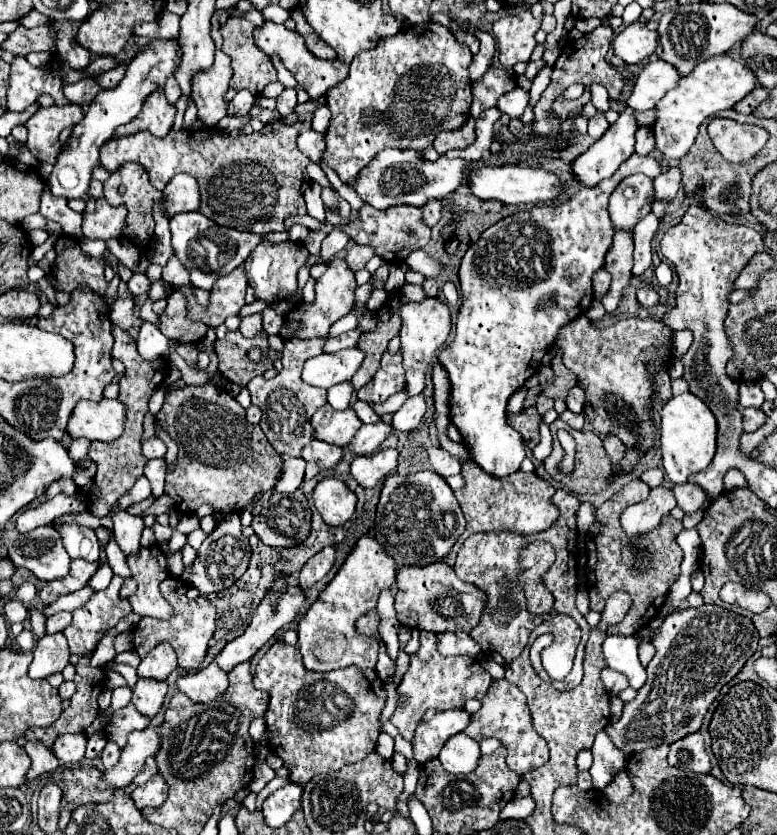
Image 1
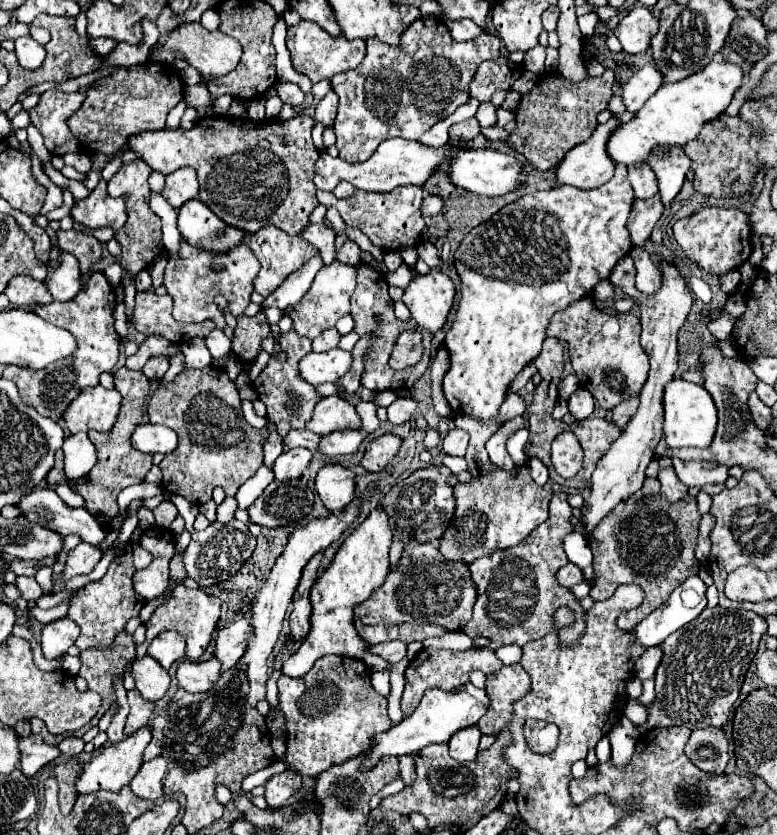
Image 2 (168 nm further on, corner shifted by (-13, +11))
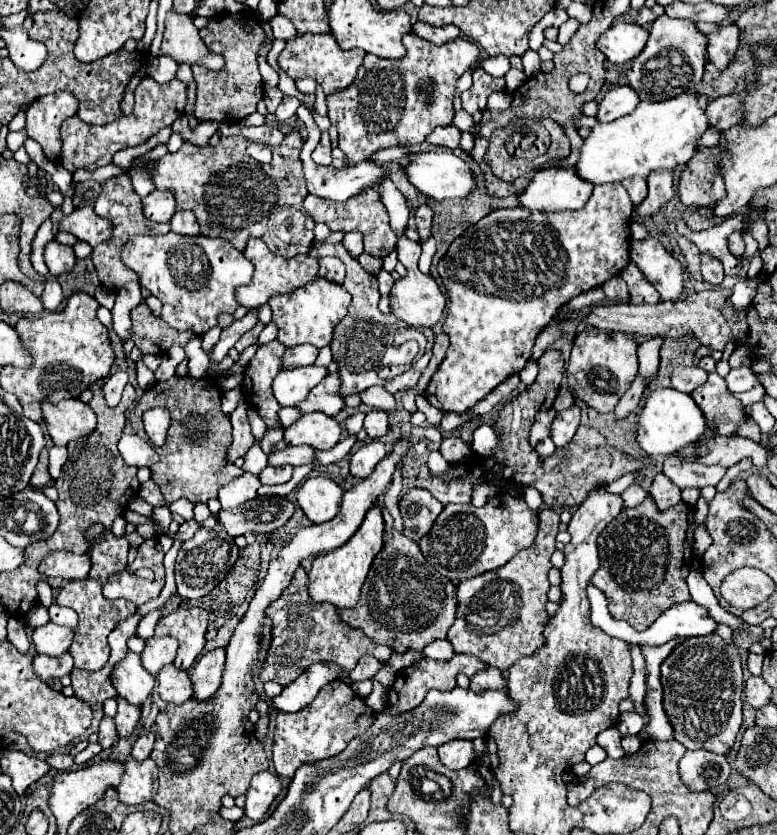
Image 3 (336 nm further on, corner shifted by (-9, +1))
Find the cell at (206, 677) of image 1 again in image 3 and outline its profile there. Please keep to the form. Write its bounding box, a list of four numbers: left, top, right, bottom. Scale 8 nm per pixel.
[158,665,192,703]

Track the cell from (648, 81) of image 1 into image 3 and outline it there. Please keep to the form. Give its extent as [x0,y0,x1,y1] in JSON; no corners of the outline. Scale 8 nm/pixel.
[596,85,640,123]

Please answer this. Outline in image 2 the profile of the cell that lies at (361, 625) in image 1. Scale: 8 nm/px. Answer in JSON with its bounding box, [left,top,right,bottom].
[356,541,478,631]

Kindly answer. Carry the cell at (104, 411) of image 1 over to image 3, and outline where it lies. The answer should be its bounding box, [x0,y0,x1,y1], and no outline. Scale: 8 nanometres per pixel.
[42,399,96,445]

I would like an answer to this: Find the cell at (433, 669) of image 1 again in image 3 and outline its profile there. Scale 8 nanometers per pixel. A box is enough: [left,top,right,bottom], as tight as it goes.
[388,653,486,715]

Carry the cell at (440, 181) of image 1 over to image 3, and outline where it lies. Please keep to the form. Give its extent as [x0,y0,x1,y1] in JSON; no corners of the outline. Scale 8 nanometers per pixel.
[296,107,386,201]

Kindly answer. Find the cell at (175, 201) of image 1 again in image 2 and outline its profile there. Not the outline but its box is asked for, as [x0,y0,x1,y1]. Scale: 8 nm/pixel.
[162,167,198,207]

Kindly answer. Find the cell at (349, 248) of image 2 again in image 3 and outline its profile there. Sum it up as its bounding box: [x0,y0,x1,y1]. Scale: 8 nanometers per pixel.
[318,257,344,285]

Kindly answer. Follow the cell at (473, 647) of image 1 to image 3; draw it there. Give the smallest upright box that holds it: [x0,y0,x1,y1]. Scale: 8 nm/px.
[260,567,392,687]

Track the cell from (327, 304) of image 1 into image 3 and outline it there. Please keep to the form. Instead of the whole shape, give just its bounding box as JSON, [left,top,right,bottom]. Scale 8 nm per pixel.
[268,279,350,349]

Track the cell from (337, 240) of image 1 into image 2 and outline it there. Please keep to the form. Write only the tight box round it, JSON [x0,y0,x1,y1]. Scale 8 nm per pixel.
[262,257,322,311]

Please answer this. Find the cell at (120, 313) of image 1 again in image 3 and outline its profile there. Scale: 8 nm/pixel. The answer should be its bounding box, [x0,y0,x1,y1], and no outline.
[130,303,194,355]

